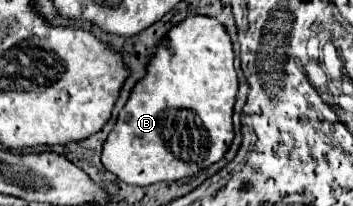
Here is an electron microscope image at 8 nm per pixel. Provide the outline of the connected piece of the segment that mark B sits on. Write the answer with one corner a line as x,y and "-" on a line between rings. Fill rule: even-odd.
190,16
184,22
180,22
178,26
174,26
168,32
168,38
158,44
156,54
152,56
150,64
148,64
148,74
134,86
124,110
120,110
118,114
118,124
112,128
112,132
108,134
106,142
104,142
104,152
102,152
102,164
116,174
122,182
132,184
132,186
150,186
156,182
172,182
172,180
182,180
186,176
194,176
200,170
212,166
214,162
218,162
226,150
230,148
232,140
234,140
234,126
232,126
232,112
234,112
234,102
236,102
236,94
238,94
238,78
236,78
236,70
234,70
234,50
232,50
232,42
230,36
226,32
226,28
210,16

